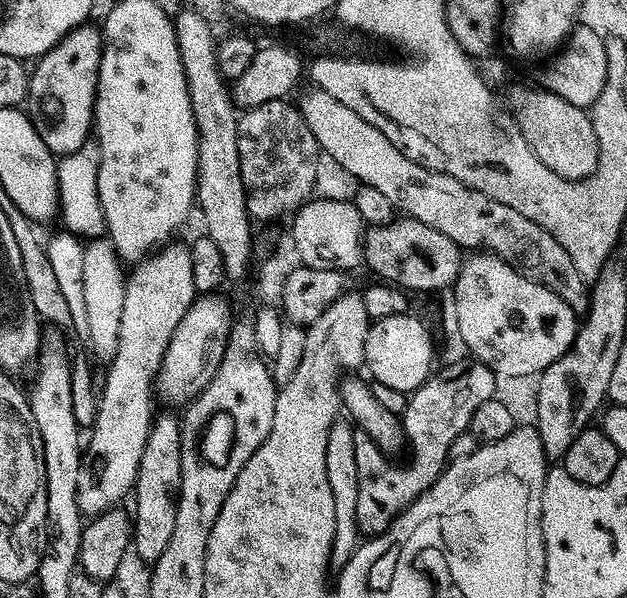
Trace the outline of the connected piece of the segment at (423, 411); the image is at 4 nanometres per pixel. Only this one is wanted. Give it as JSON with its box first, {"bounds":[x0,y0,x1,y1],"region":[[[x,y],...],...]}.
{"bounds":[355,361,494,537],"region":[[[477,361],[470,363],[454,363],[451,367],[439,366],[430,378],[413,392],[406,400],[406,407],[400,414],[402,429],[406,433],[410,460],[407,463],[395,461],[386,452],[379,449],[368,437],[368,433],[355,430],[356,437],[356,521],[359,532],[366,537],[378,535],[391,524],[392,520],[412,501],[416,501],[434,482],[441,477],[449,460],[449,449],[452,441],[460,434],[469,432],[472,413],[476,413],[479,405],[493,399],[494,372]]]}

